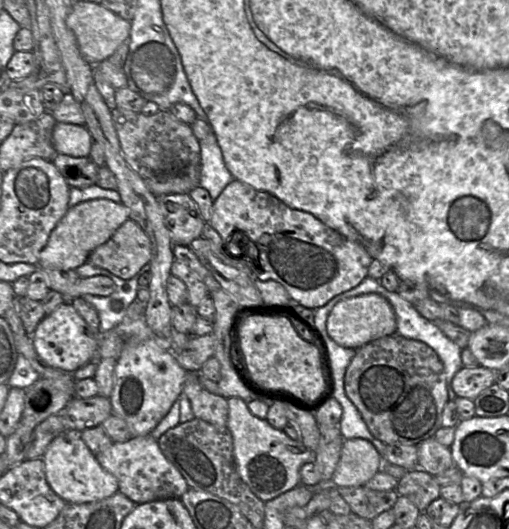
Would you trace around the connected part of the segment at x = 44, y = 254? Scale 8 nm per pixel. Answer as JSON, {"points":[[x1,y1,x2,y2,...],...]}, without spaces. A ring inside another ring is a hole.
{"points":[[108,199,89,200,69,208,52,230,39,256,39,268,75,270,87,262,90,253,107,242,115,231,129,219,128,209]]}

